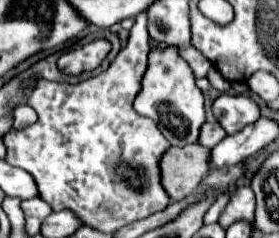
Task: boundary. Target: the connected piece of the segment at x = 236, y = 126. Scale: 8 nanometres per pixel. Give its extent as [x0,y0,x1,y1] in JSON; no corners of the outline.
[212,93,260,135]

